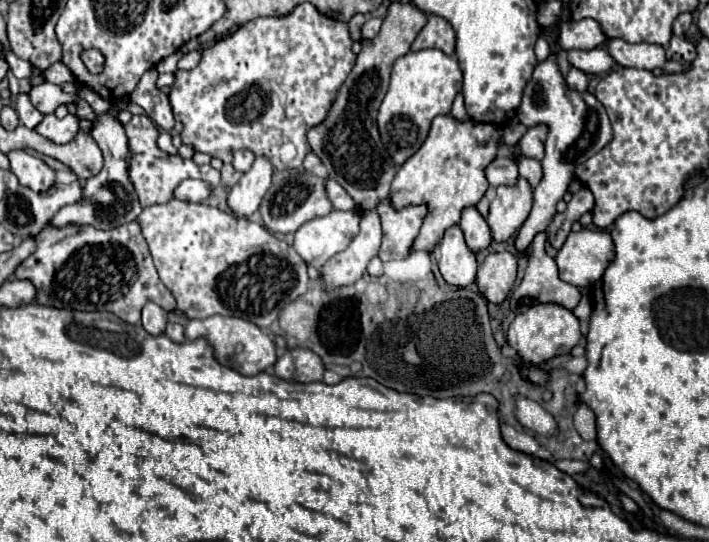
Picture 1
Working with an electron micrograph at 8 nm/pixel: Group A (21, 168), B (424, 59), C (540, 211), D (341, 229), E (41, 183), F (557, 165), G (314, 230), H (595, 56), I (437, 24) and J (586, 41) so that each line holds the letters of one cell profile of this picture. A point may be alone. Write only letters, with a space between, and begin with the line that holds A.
A E
B
C F
D G
H
I
J

